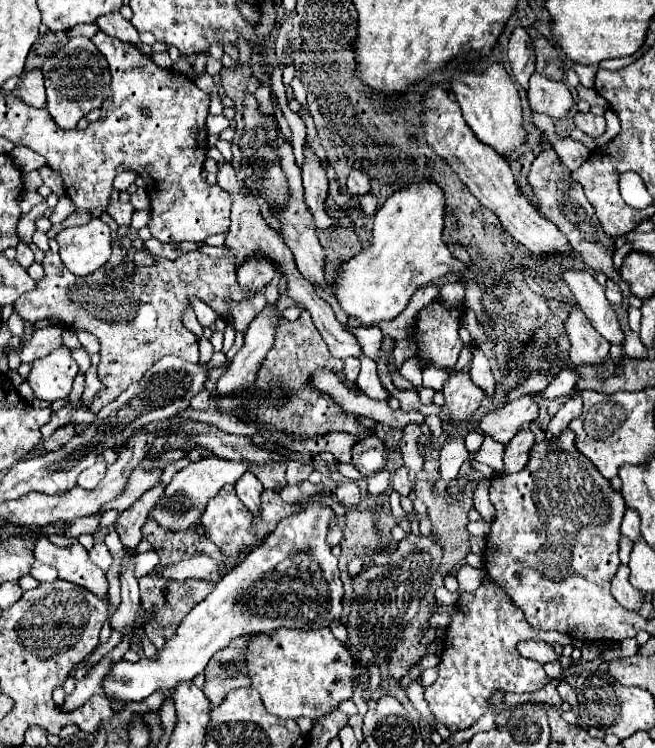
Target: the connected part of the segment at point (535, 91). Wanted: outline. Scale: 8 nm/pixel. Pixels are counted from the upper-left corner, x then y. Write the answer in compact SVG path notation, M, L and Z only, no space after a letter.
M537 72L531 76L527 98L531 110L547 114L551 118L567 116L573 106L571 92L563 82L553 82Z

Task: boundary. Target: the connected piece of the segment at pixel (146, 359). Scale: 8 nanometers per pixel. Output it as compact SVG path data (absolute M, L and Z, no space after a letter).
M51 250L45 254L43 258L43 268L45 268L45 276L37 282L37 290L23 294L15 304L15 312L23 318L29 320L31 324L35 324L37 320L45 320L47 316L55 316L59 318L67 328L73 330L89 330L93 332L99 342L101 342L101 362L99 362L99 380L103 382L103 390L95 394L89 410L91 412L99 412L105 404L113 402L127 386L131 386L133 382L139 382L141 376L165 354L175 354L183 360L189 362L199 362L199 344L195 334L191 334L183 324L181 324L181 314L185 312L185 308L189 308L191 304L187 302L189 296L197 296L203 302L207 302L217 314L227 314L229 306L225 304L225 298L231 300L245 300L247 292L243 288L239 288L237 284L237 270L235 270L235 258L233 256L223 256L223 258L209 258L205 256L201 250L189 252L179 256L175 262L167 260L167 258L155 258L155 266L151 268L137 268L135 274L131 278L125 278L123 282L115 282L121 284L123 288L115 288L115 284L109 284L105 274L107 268L101 268L99 272L93 272L91 276L75 276L71 274L65 264L61 262L59 254L53 254Z

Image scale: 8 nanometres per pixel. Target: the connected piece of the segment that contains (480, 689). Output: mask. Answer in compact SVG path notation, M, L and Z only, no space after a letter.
M493 582L479 586L471 594L461 592L459 600L451 606L445 648L437 664L439 676L435 684L425 688L425 700L437 720L441 720L451 732L457 732L471 728L471 724L489 710L489 700L495 692L531 694L551 682L551 678L547 678L539 662L527 660L517 652L515 646L527 638L531 624Z

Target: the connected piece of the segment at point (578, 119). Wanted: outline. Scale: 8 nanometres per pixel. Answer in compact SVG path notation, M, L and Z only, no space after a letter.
M577 112L577 114L573 116L573 122L575 122L575 126L577 126L579 130L583 130L585 134L595 136L595 138L605 132L605 118L603 118L603 116L595 116L595 114L591 114L591 112L587 112L587 114Z

